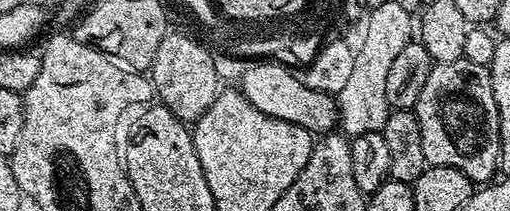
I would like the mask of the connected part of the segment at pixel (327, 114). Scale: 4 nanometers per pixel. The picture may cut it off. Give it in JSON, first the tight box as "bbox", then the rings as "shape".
{"bbox":[238,59,341,135],"shape":[[[271,59],[249,65],[252,66],[245,71],[244,78],[238,82],[238,88],[246,99],[250,99],[250,103],[254,103],[254,107],[258,107],[258,111],[274,119],[286,119],[286,123],[294,123],[313,135],[331,133],[341,124],[340,104],[333,94],[306,87],[306,83],[302,83],[289,66]]]}

